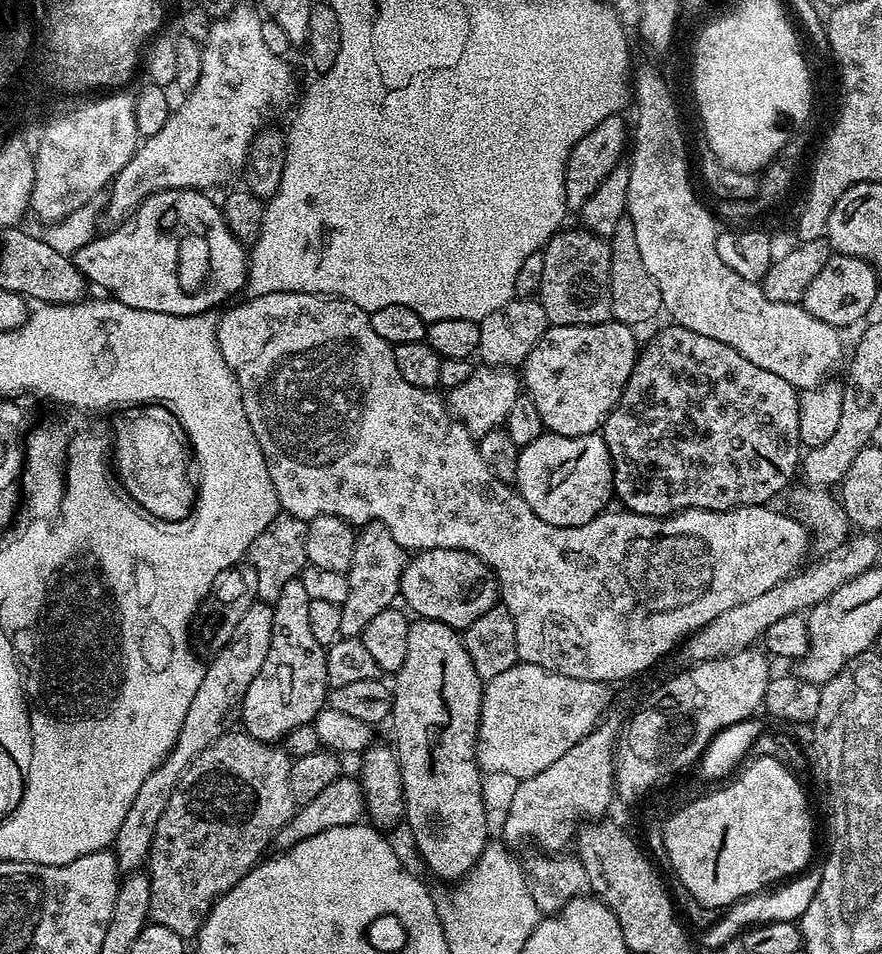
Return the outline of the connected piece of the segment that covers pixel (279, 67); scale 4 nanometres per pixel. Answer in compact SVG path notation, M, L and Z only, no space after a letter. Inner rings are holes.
M244 2L227 16L213 19L212 29L208 37L202 40L202 72L197 85L186 92L184 101L175 105L166 118L166 126L158 130L158 134L145 136L139 141L135 154L122 166L122 170L110 185L108 196L108 216L112 222L119 222L131 213L132 209L150 194L161 192L167 188L194 188L197 190L213 190L224 184L232 175L243 173L244 163L248 161L248 147L251 146L257 132L265 127L268 111L279 100L288 96L292 88L292 72L288 69L287 59L276 55L266 48L262 39L261 17Z

